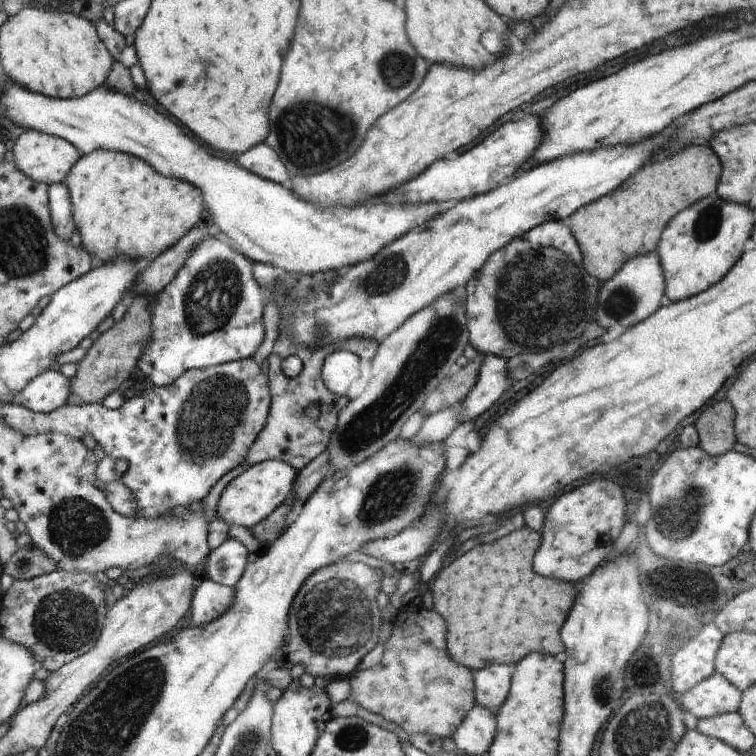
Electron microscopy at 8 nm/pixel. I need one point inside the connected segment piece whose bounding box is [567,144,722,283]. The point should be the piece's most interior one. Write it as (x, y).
(628, 222)

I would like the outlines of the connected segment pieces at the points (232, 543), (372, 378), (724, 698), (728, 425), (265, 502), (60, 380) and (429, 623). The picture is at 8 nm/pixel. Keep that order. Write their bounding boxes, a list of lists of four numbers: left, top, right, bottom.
[[206,537,248,587],[328,292,469,472],[681,673,742,719],[695,399,737,456],[216,460,296,529],[19,370,70,413],[348,605,476,739]]

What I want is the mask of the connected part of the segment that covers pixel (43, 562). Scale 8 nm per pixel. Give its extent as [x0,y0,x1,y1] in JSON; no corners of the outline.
[4,543,58,580]

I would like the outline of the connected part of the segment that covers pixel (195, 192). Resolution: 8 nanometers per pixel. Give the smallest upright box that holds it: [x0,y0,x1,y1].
[65,149,205,264]

